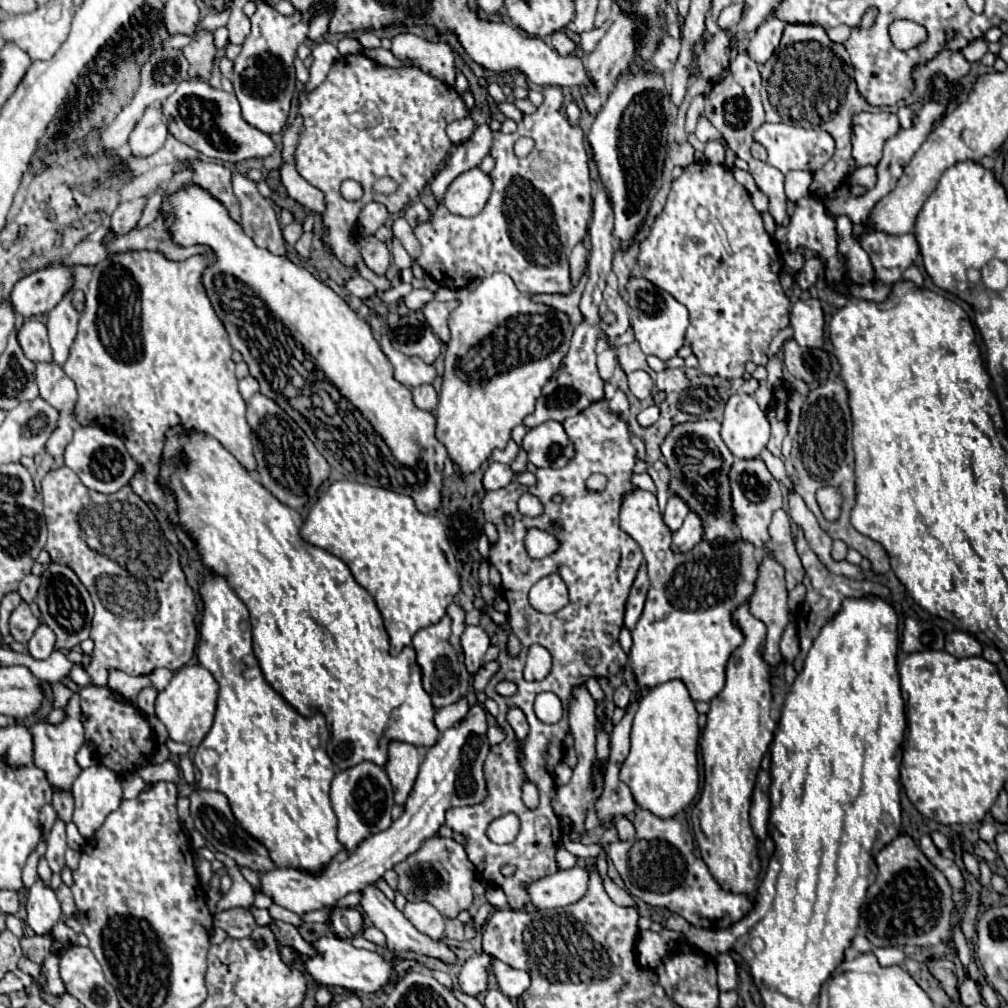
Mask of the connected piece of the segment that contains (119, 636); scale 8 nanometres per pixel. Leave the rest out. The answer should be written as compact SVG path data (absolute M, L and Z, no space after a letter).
M67 466L51 470L43 478L43 502L49 538L45 550L57 564L67 564L79 580L87 586L93 604L93 630L91 640L95 642L91 662L83 666L91 674L92 683L107 686L109 670L123 670L131 676L151 674L155 668L179 670L195 654L197 644L197 602L195 592L187 584L179 564L179 554L167 548L167 538L151 512L151 508L131 490L123 486L115 494L101 494L83 486L79 476Z

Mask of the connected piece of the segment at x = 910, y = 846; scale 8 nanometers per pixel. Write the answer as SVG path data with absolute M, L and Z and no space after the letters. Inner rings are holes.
M899 834L877 854L877 880L867 890L861 908L859 932L867 936L873 946L935 946L947 942L951 936L951 886L947 878L925 858L915 840Z

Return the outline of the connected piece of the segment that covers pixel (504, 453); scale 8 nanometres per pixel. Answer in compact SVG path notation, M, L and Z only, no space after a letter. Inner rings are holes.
M509 440L509 444L503 448L503 450L495 450L493 452L493 460L495 462L501 462L501 464L511 464L513 460L515 460L515 456L517 456L517 452L519 452L519 448L517 448L517 444L513 442L513 440Z

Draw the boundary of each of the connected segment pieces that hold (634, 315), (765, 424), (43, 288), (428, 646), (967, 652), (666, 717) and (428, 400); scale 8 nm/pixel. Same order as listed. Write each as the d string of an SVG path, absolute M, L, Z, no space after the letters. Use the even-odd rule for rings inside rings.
M631 278L631 282L627 284L627 294L629 294L627 304L631 308L631 326L635 330L637 342L641 344L641 350L661 360L673 358L685 344L685 332L689 326L687 308L681 302L677 302L671 294L647 282L645 278Z
M737 392L725 404L721 438L735 458L757 458L769 440L769 420L751 394Z
M49 266L49 268L43 268L43 270L37 270L25 278L21 278L13 290L11 290L11 306L13 306L13 312L19 316L19 318L31 318L31 316L37 316L37 314L45 314L49 312L51 308L55 308L59 302L61 302L61 296L73 286L73 276L71 272L65 268L65 266Z
M451 604L447 608L447 614L443 616L443 622L439 620L429 628L421 628L413 636L413 648L417 650L417 664L421 668L423 690L431 696L431 702L437 710L455 704L469 690L469 674L465 670L465 664L461 662L461 646L459 646L459 634L463 634L463 630L465 630L465 612L461 610L461 606Z
M955 630L945 636L945 650L957 658L981 656L981 642L967 632Z
M669 680L649 690L641 700L631 730L631 752L621 766L621 780L631 788L635 802L659 818L671 818L693 802L699 790L695 702L681 680Z
M423 384L423 386L417 386L417 388L411 388L411 392L413 392L415 406L421 408L421 410L433 410L437 406L437 402L439 402L437 392L435 392L435 388L431 384Z

